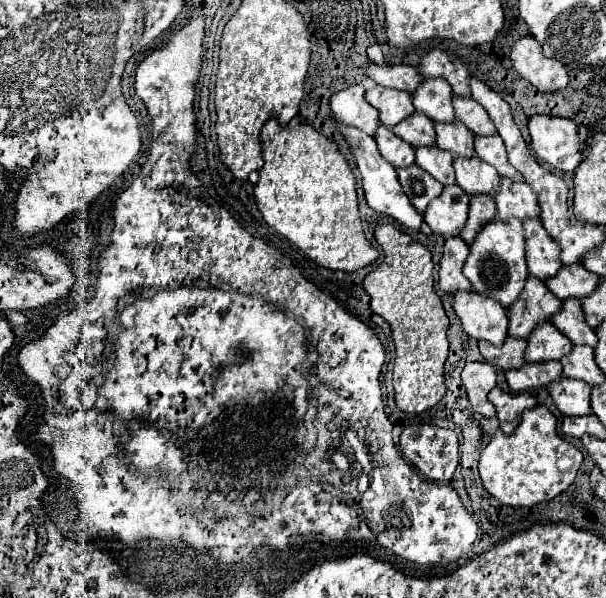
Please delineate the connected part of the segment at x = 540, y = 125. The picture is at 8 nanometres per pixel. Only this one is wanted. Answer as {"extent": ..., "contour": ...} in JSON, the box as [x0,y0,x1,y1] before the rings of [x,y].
{"extent":[528,115,586,173],"contour":[[[532,115],[528,131],[536,157],[546,165],[566,173],[580,165],[586,145],[578,141],[578,127],[572,119]]]}

